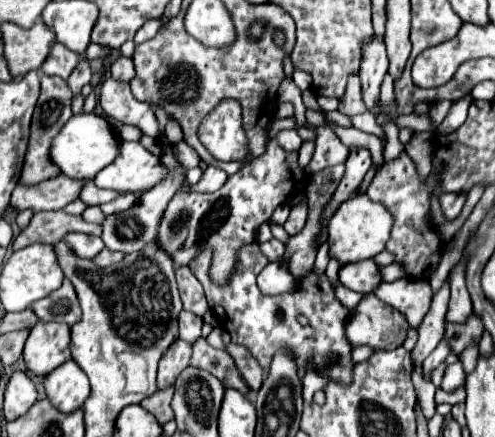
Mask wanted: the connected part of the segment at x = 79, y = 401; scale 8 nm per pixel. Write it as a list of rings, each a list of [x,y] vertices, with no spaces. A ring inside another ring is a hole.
[[[66,361],[44,379],[46,399],[62,413],[72,413],[84,405],[90,395],[88,377],[74,361]]]

